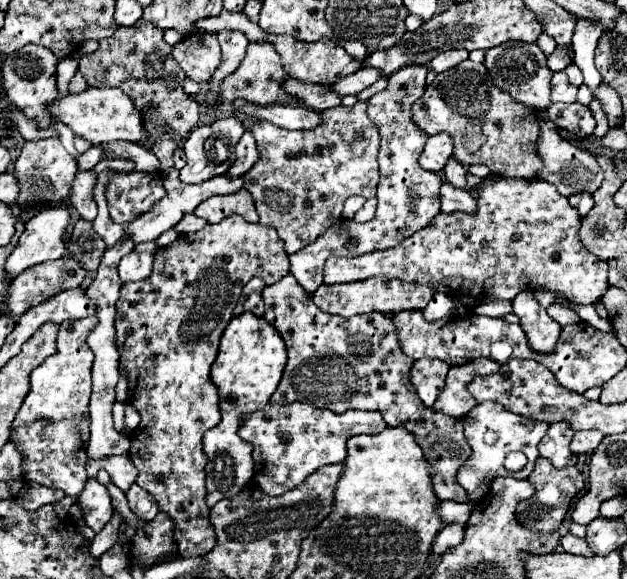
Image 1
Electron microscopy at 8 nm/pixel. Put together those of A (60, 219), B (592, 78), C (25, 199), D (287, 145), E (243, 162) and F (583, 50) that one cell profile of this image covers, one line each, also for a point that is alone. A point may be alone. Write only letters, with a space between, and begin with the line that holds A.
A
B F
C
D
E

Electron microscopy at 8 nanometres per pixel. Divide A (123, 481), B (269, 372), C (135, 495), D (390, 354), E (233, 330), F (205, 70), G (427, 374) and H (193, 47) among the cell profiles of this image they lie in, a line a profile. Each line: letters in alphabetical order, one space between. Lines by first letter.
A
B E
C
D
F H
G

